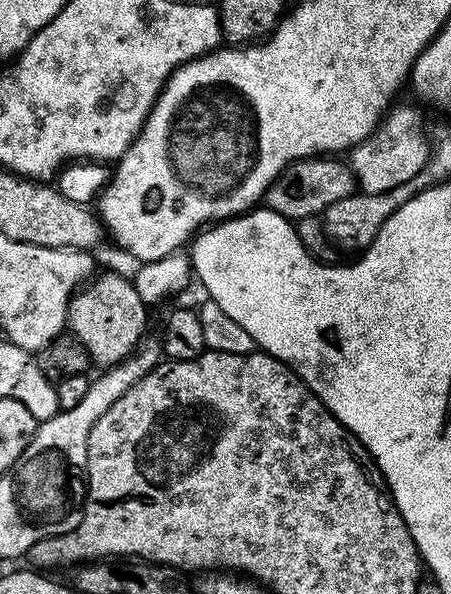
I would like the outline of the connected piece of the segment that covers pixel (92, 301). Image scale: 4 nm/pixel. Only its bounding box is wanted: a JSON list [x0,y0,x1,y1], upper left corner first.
[67,273,150,367]

